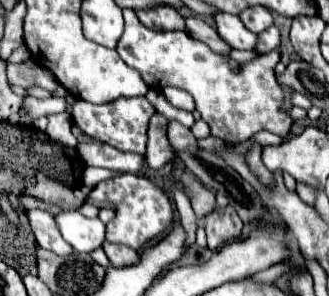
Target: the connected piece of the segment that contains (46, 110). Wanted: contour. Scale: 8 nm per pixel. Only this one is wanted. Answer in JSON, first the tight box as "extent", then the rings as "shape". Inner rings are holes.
{"extent":[20,96,66,124],"shape":[[[26,96],[24,102],[20,104],[20,110],[24,110],[26,116],[30,118],[30,122],[34,124],[40,116],[64,112],[64,110],[66,110],[66,102],[64,102],[62,98],[56,98],[56,96],[50,96],[50,98],[34,98],[34,96]]]}

